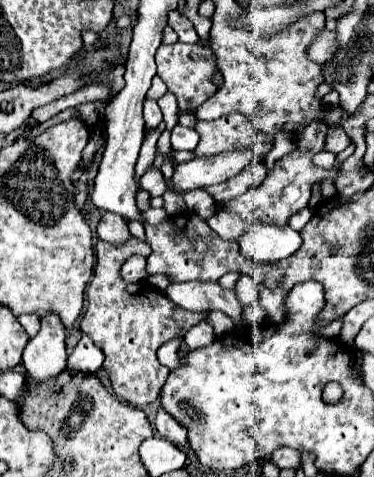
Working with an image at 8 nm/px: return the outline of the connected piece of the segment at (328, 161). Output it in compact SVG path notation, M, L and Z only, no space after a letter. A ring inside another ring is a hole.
M328 150L314 156L314 164L320 166L320 168L332 168L334 162L336 162L336 156L332 152L328 152Z

